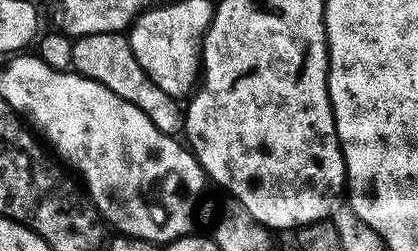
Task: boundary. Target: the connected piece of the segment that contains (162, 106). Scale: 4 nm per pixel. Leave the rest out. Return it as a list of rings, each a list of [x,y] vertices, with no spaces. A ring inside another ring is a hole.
[[[102,32],[98,36],[75,39],[72,44],[72,70],[81,74],[83,78],[89,78],[110,88],[110,92],[114,92],[114,96],[122,96],[122,100],[126,100],[130,104],[134,104],[134,108],[146,112],[146,116],[150,116],[150,120],[158,128],[158,132],[176,136],[183,131],[184,110],[181,103],[166,92],[162,92],[162,88],[158,88],[158,84],[154,84],[154,80],[150,80],[150,76],[142,68],[142,64],[138,64],[127,37],[123,33]]]

